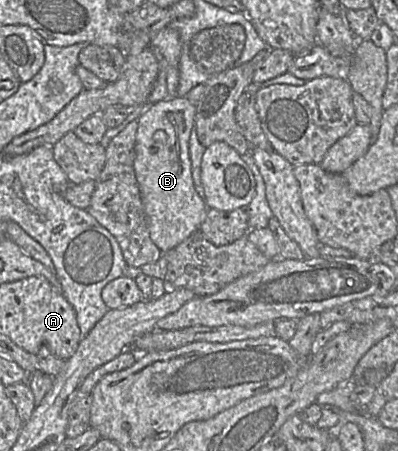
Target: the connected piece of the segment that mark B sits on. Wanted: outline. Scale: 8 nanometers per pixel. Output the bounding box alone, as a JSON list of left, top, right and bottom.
[133,96,209,253]

